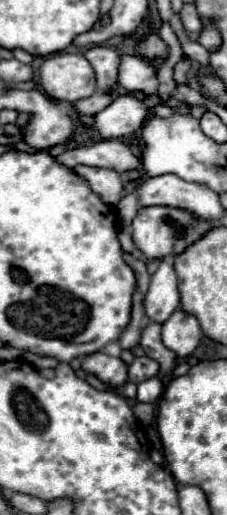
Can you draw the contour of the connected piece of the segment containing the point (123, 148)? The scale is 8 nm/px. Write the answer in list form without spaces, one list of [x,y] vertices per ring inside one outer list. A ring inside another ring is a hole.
[[[99,140],[93,146],[85,146],[81,154],[61,154],[61,162],[67,168],[77,164],[91,168],[109,168],[115,172],[129,172],[141,166],[141,160],[131,152],[129,144],[121,140]]]

